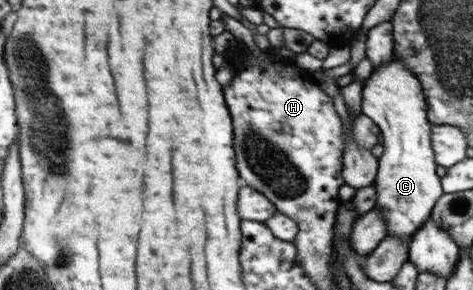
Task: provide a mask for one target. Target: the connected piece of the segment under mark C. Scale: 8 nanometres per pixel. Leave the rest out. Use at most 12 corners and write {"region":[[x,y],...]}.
{"region":[[392,55],[364,83],[375,180],[408,246],[444,195],[420,80]]}

